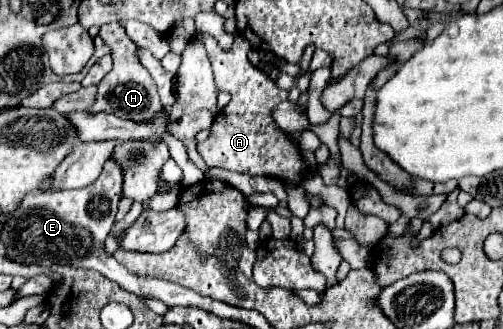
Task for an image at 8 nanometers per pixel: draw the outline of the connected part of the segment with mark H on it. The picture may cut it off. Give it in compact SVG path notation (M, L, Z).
M113 22L113 24L103 26L99 36L111 48L113 70L99 82L97 100L89 112L109 112L109 114L115 114L123 120L133 120L133 122L151 122L157 114L169 114L171 106L161 104L159 94L157 94L157 86L155 86L153 78L149 76L149 72L137 60L137 56L135 56L137 46L133 40L129 40L129 36L125 34L125 28L117 22Z

